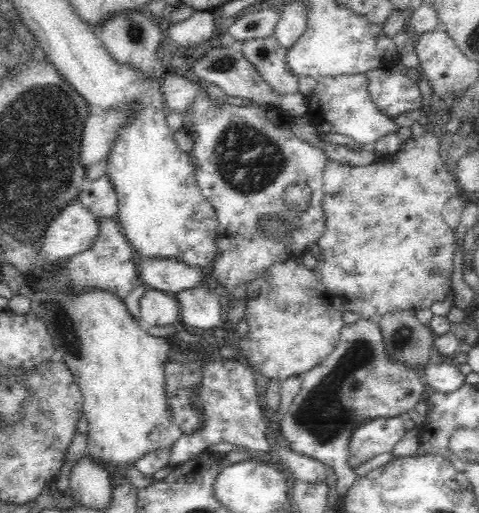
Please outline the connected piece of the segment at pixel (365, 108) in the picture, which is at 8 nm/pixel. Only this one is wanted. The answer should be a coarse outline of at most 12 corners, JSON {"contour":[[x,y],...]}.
{"contour":[[368,73],[318,77],[307,99],[320,137],[364,147],[398,133]]}

